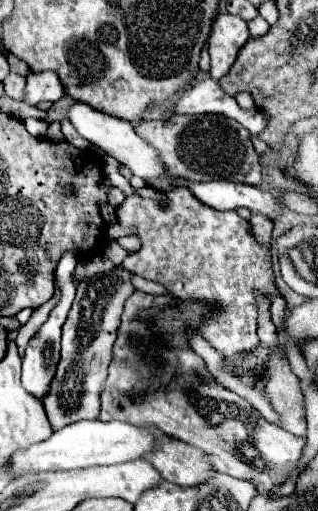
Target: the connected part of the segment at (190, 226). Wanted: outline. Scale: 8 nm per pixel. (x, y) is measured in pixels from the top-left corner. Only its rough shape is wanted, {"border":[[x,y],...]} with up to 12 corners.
{"border":[[190,190],[130,196],[142,248],[122,266],[216,306],[200,334],[258,344],[254,290],[276,290],[250,222]]}

